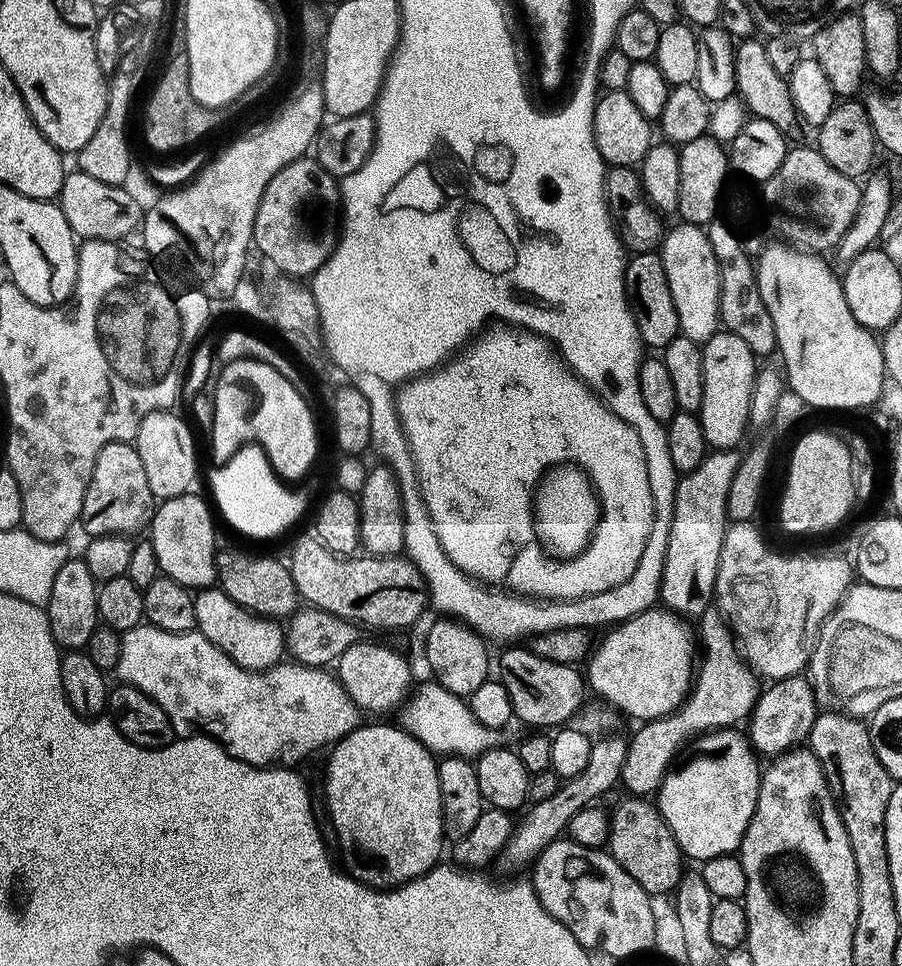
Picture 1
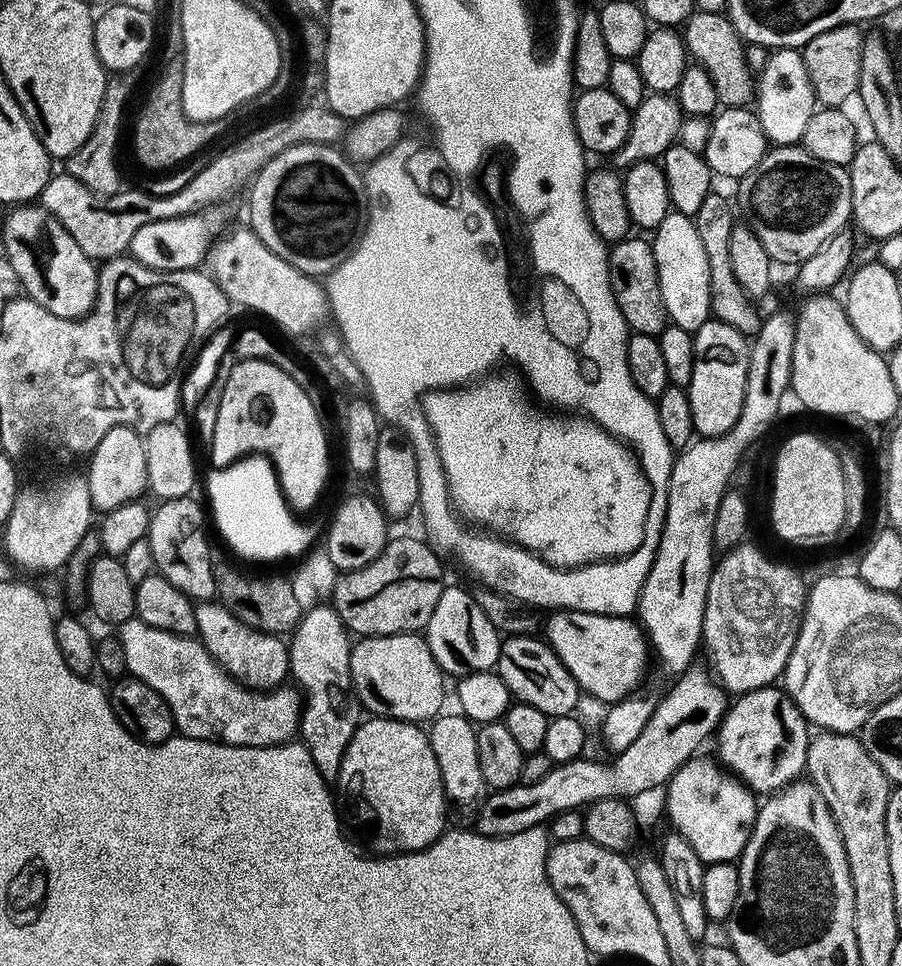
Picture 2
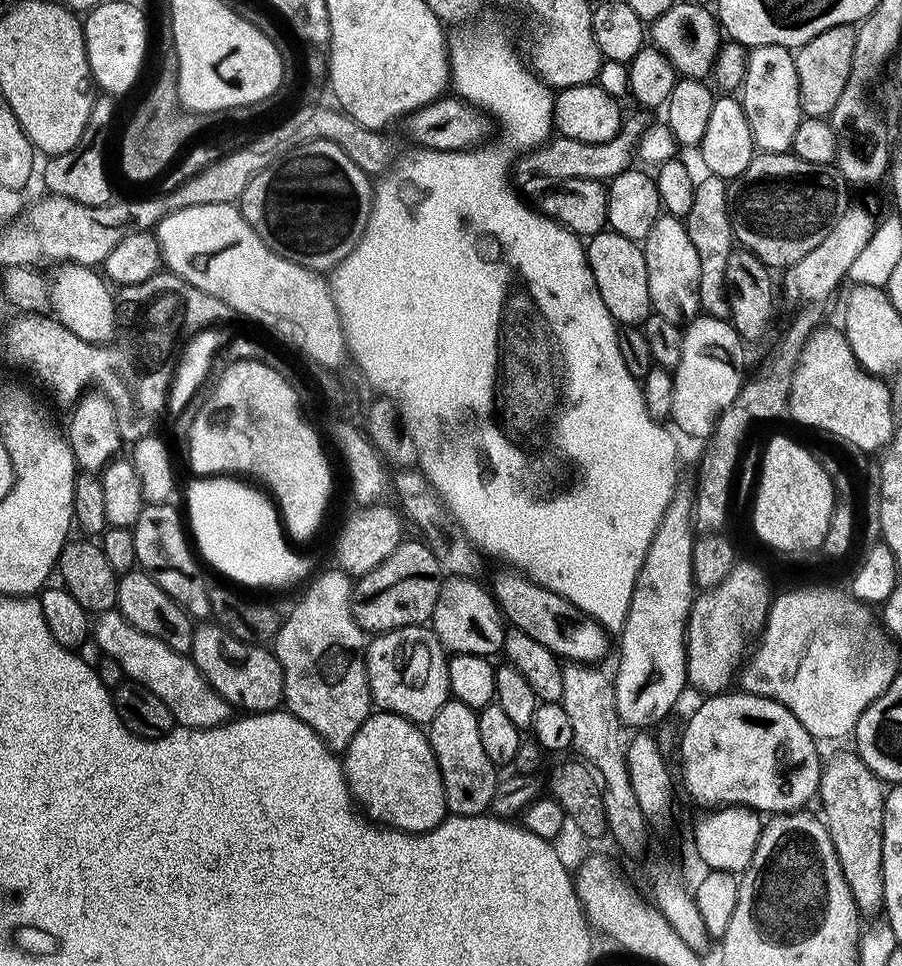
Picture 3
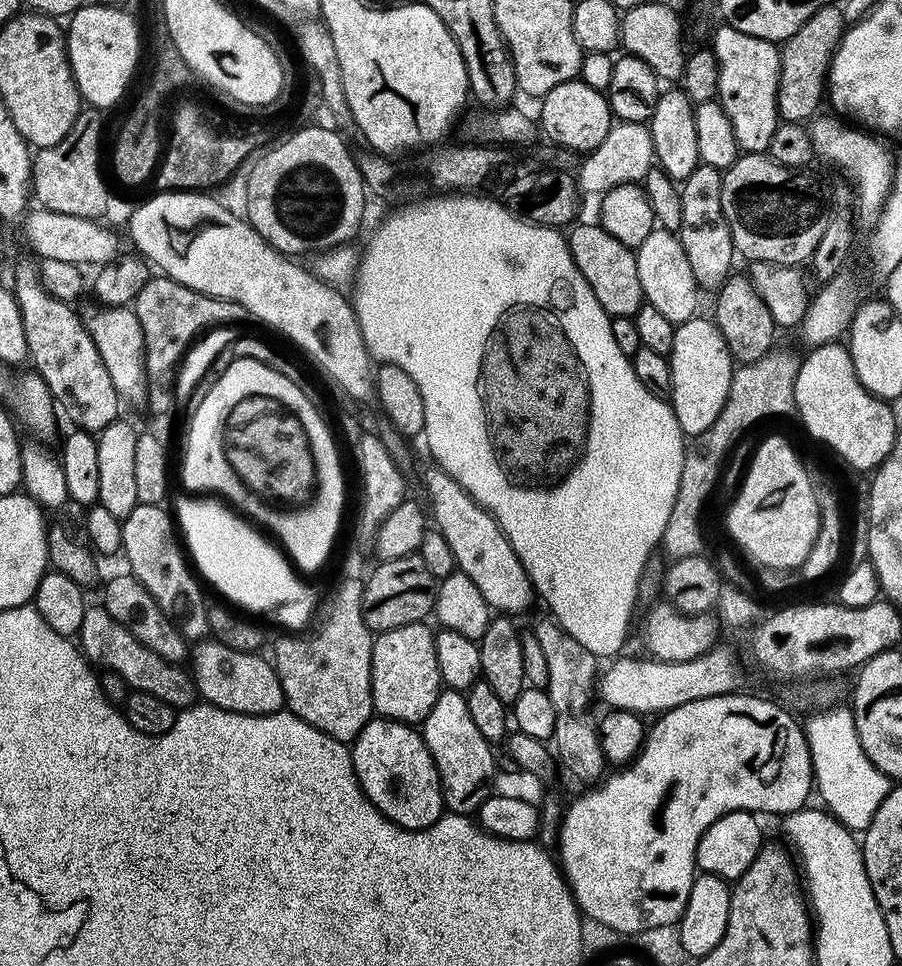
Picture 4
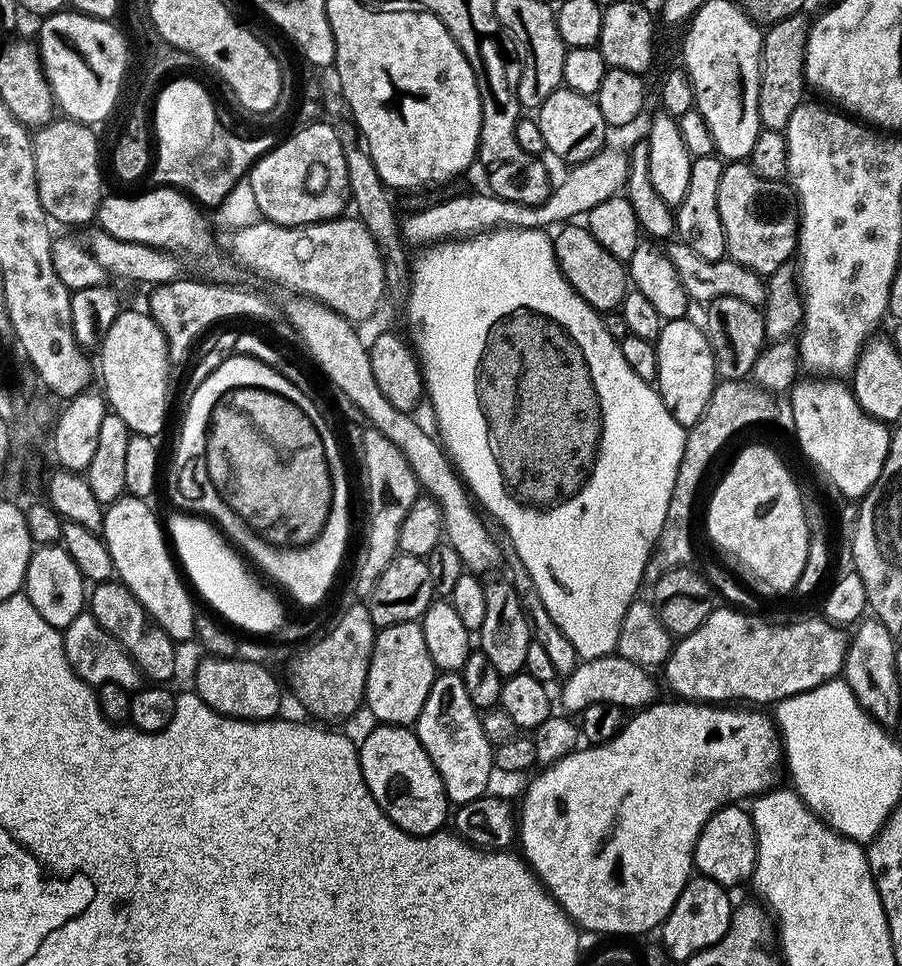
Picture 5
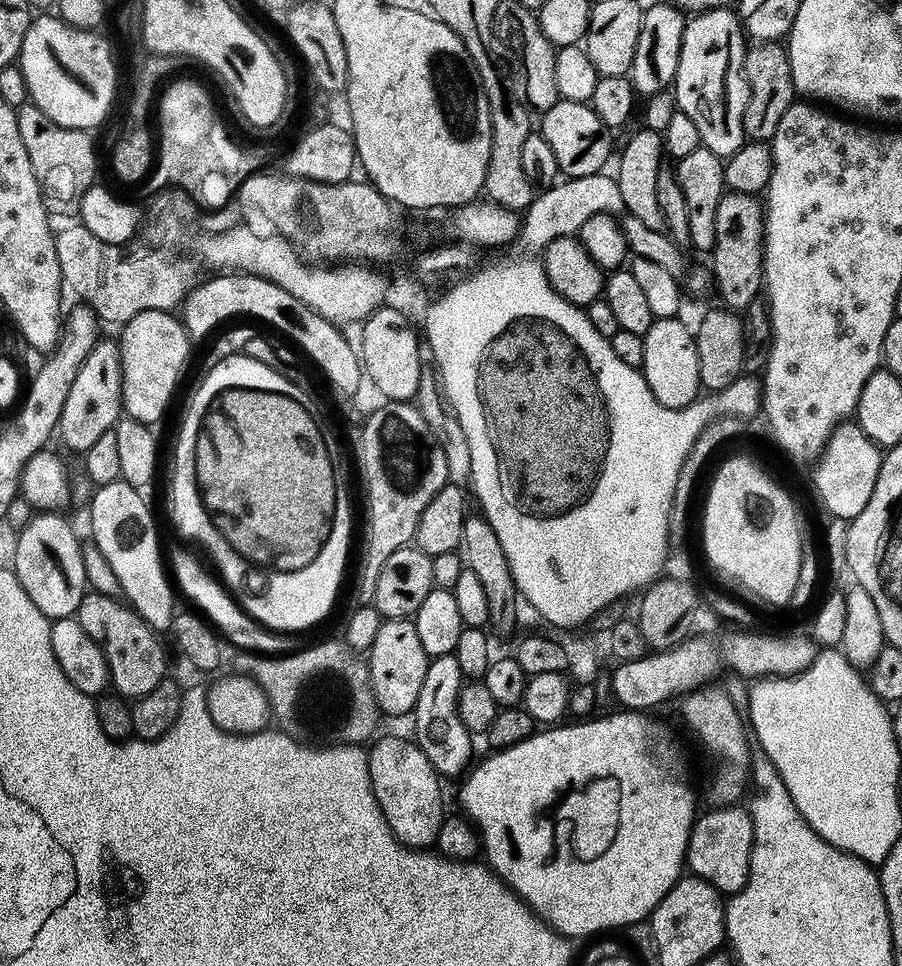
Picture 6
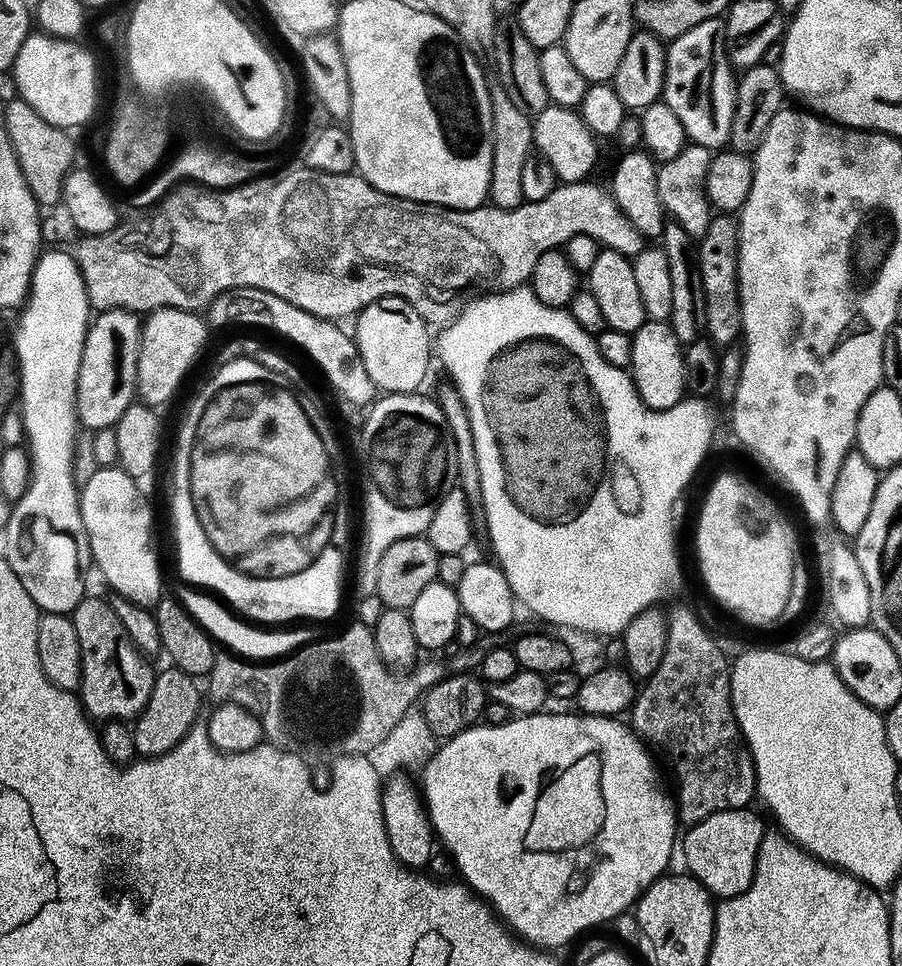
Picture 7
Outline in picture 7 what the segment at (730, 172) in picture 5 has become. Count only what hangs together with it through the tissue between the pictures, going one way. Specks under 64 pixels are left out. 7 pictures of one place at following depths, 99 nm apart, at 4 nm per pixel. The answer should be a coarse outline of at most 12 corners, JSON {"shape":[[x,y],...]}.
{"shape":[[713,215],[696,257],[716,346],[741,335],[738,220]]}

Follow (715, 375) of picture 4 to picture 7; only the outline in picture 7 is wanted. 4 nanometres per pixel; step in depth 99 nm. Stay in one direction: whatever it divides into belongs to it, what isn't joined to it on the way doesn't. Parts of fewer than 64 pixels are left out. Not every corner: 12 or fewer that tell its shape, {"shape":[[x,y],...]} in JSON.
{"shape":[[671,324],[631,333],[630,375],[647,408],[686,396],[684,354]]}

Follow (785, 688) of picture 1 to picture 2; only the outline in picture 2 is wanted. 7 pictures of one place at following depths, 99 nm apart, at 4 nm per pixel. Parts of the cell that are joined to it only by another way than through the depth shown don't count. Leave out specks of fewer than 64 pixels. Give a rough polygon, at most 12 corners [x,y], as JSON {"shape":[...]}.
{"shape":[[780,686],[737,695],[719,763],[756,794],[801,779],[810,725]]}

